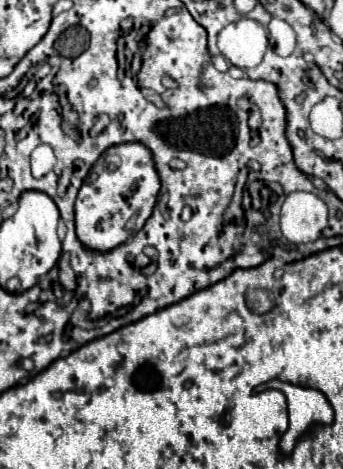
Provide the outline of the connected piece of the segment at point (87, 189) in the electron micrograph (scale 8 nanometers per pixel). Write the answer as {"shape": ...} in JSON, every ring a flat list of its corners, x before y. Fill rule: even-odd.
{"shape":[[126,142,126,144,118,144,118,146,108,148,98,158,98,162,92,166,92,170,86,176,86,180,84,180,84,184,78,192,78,198,76,198,76,208,74,210,76,210,76,236,78,236,78,240,84,246,88,246,92,250,100,250,100,252,112,250,118,244,126,242,130,236,140,232,142,226,146,224,146,220,152,216,152,210,158,202,160,188,162,188,162,182,160,182,160,176,158,176,158,170,156,170,154,154,146,144],[108,156,118,156,120,164,116,168,110,168,108,166]]}

